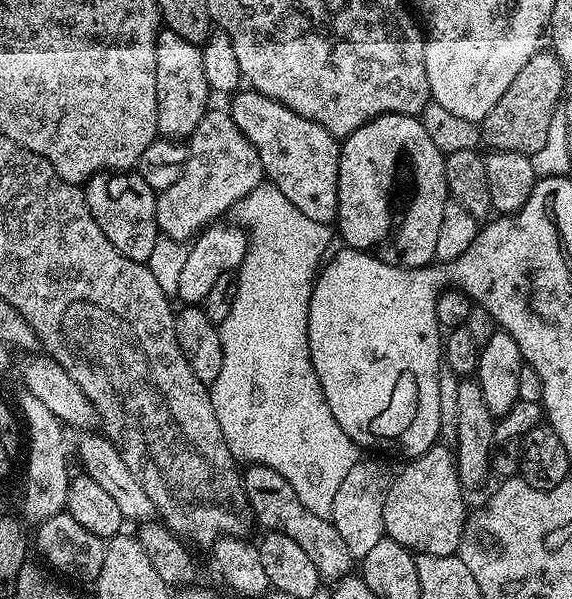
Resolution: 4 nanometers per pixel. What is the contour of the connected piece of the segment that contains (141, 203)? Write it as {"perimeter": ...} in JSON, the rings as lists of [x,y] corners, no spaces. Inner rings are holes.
{"perimeter":[[[135,170],[94,172],[85,181],[87,205],[105,238],[138,264],[147,264],[153,250],[159,247],[161,233],[157,222],[157,193]]]}

